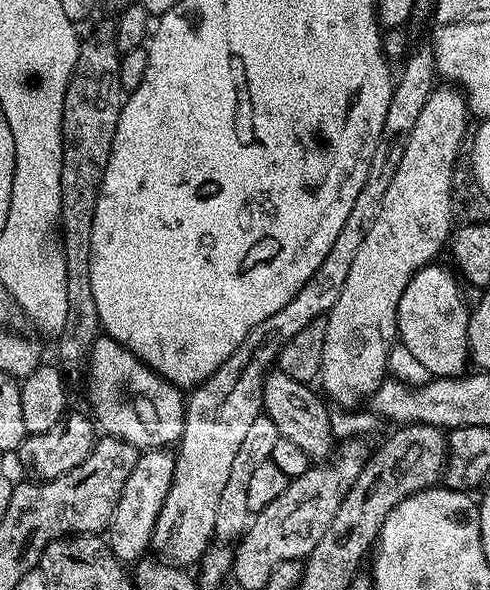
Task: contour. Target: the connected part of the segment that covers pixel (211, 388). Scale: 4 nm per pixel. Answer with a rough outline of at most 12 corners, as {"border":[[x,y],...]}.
{"border":[[432,46],[396,76],[367,181],[323,265],[192,388],[152,550],[210,548],[265,377],[328,316],[438,78]]}

